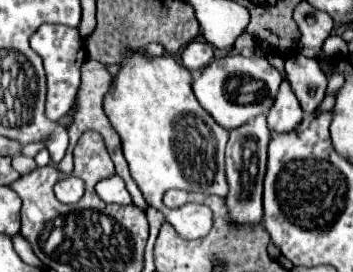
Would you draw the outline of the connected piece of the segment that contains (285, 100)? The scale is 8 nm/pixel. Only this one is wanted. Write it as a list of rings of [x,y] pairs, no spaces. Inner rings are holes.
[[[281,81],[275,103],[267,115],[269,129],[281,131],[281,133],[291,131],[291,129],[295,129],[295,125],[299,125],[301,119],[303,119],[303,109],[301,109],[301,105],[291,89],[291,83]]]

